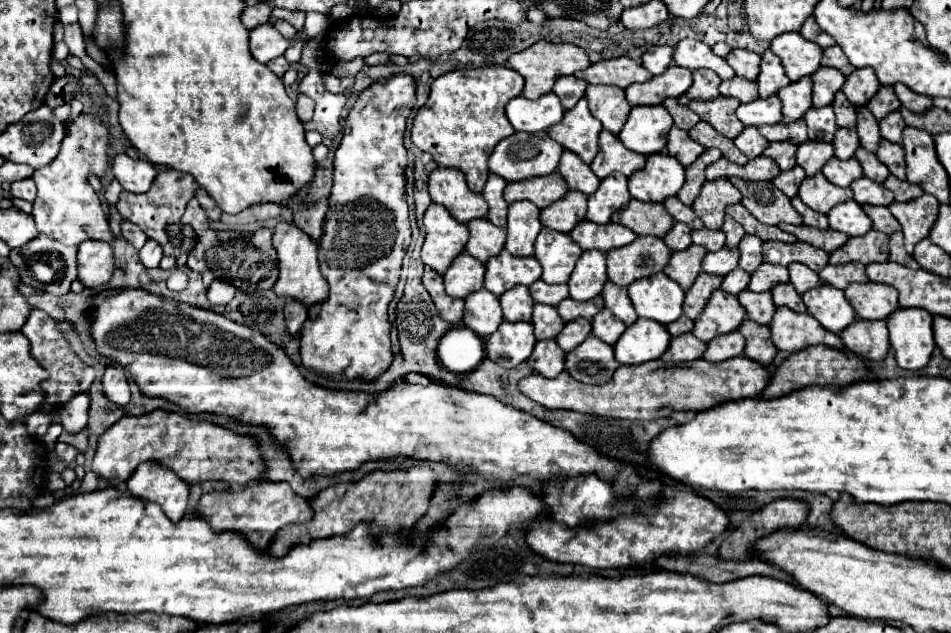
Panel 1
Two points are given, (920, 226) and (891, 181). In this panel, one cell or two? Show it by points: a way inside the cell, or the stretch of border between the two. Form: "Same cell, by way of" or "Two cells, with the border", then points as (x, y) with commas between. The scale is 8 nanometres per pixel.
Two cells, with the border (895, 201), (908, 202), (908, 200), (919, 198), (920, 196), (923, 196), (925, 193)

